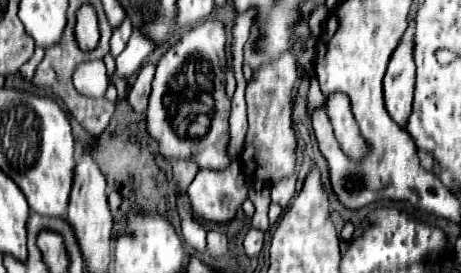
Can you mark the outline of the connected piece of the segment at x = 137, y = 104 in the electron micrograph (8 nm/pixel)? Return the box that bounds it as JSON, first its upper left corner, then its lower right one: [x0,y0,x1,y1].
[130,64,154,110]

